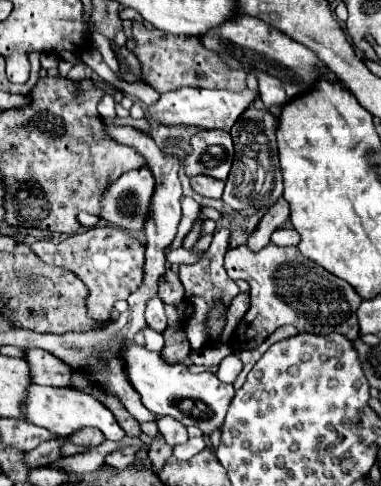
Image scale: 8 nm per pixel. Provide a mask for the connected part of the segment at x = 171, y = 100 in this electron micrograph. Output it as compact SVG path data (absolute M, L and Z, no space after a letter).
M177 88L161 94L161 98L149 106L149 118L157 120L163 126L195 126L195 128L221 128L231 130L235 120L243 110L259 96L259 92L229 92L229 90L199 90L199 88Z

